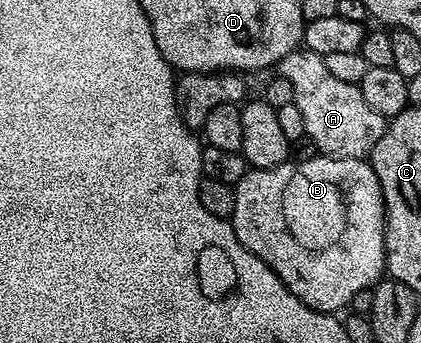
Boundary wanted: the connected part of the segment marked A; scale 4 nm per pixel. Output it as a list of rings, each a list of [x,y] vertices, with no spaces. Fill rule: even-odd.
[[[307,49],[291,51],[278,65],[278,73],[294,85],[292,101],[298,105],[298,109],[302,113],[302,122],[306,125],[304,134],[314,141],[321,156],[334,159],[364,159],[371,156],[374,145],[378,145],[378,137],[382,137],[386,120],[378,113],[374,113],[374,109],[370,109],[366,97],[362,97],[357,84],[347,83],[340,80],[339,77],[333,77],[330,69],[326,69],[324,56],[315,55],[314,52]]]

